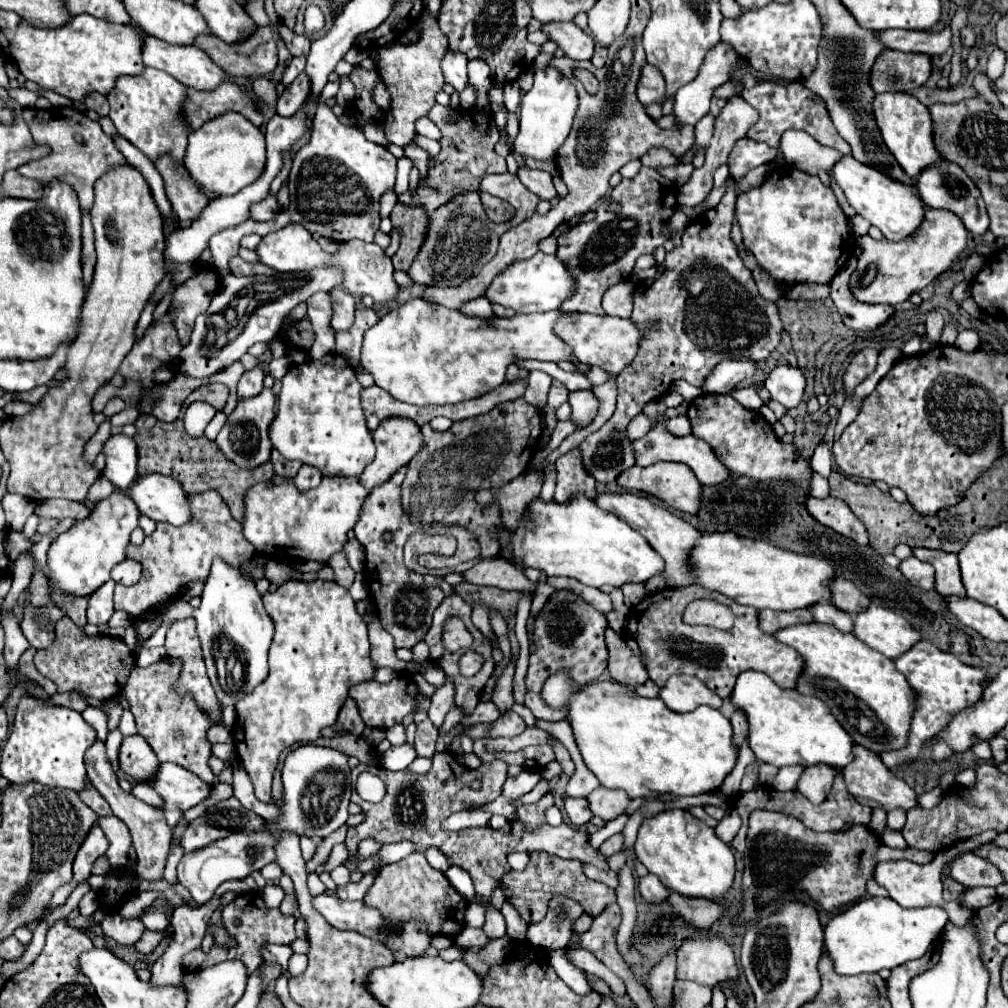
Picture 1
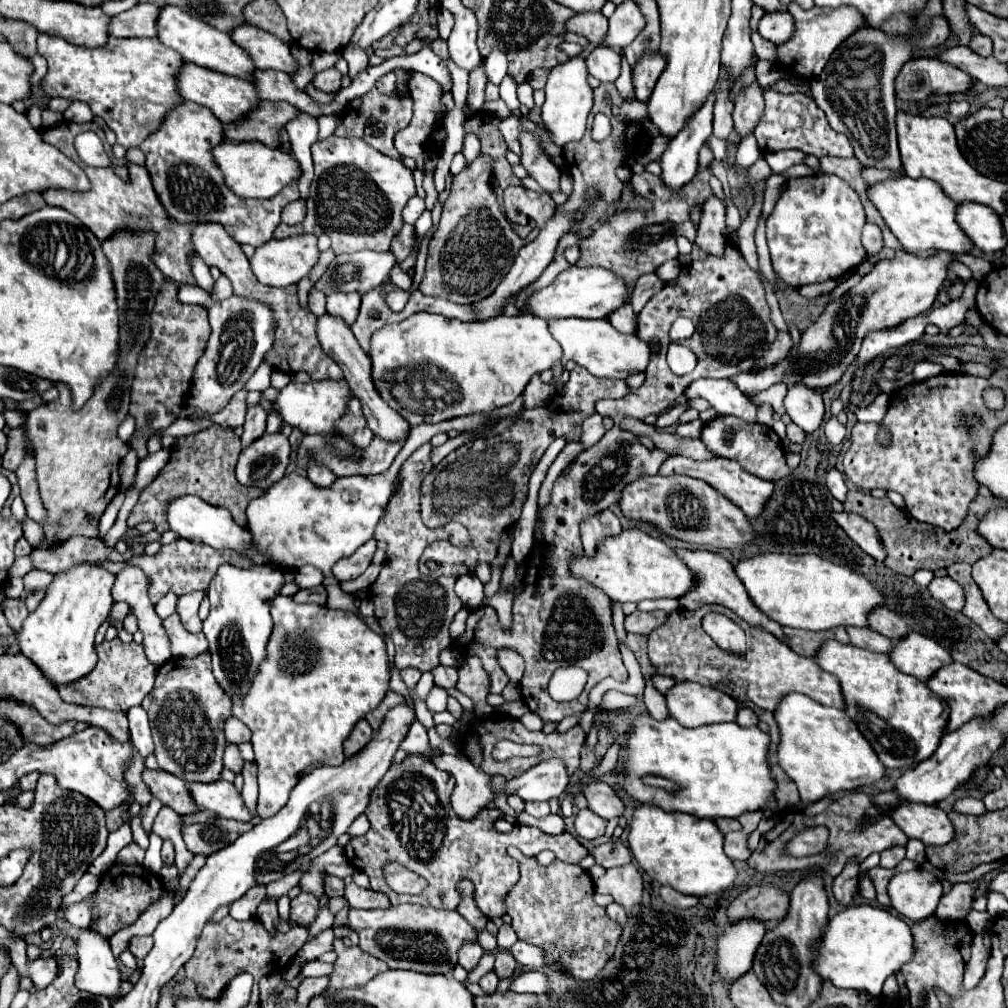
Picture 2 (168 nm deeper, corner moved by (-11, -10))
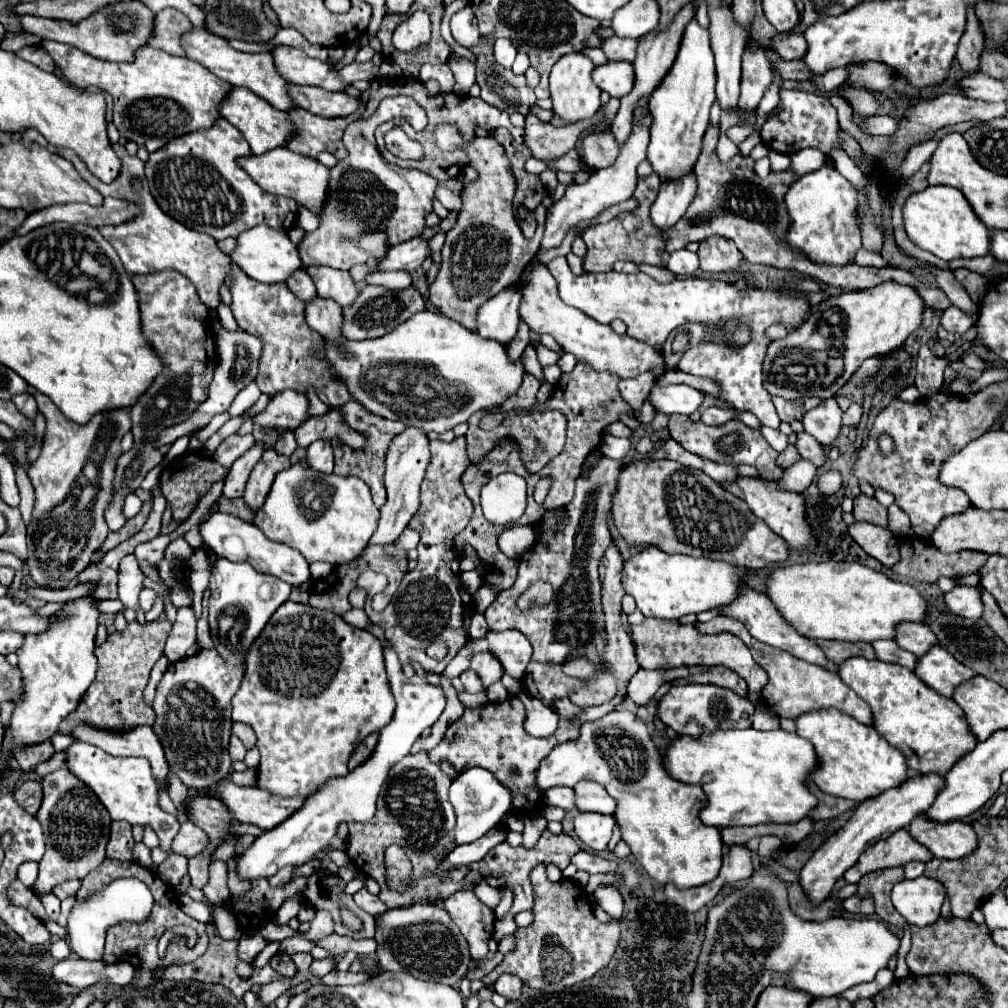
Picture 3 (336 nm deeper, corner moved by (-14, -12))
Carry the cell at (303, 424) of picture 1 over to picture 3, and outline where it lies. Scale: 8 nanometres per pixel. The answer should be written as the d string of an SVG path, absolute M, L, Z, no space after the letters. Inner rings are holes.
M284 391L270 399L268 407L256 415L252 421L260 427L276 427L294 431L298 425L302 425L308 417L308 399L302 393L296 391Z

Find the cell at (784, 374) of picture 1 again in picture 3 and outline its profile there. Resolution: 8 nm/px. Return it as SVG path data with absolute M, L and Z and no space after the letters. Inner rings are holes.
M826 399L818 407L808 411L802 423L804 423L806 433L810 433L820 445L832 447L836 437L840 435L840 427L842 427L840 417L842 417L842 411L838 409L836 401Z

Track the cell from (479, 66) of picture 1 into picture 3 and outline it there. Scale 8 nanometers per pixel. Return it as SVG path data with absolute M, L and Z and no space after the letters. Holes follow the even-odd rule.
M496 39L494 43L494 57L496 61L502 65L502 67L512 67L514 63L514 57L516 57L516 49L514 49L514 43L510 39Z

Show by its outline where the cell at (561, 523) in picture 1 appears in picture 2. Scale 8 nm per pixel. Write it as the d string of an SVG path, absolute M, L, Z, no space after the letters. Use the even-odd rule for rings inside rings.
M639 527L623 529L619 535L605 537L597 545L593 557L577 555L575 559L571 559L571 573L579 579L593 583L613 601L619 603L625 601L639 603L643 599L659 599L659 597L677 599L693 587L693 575L689 573L687 565L683 565L683 561L675 557L671 547L663 539L657 539Z

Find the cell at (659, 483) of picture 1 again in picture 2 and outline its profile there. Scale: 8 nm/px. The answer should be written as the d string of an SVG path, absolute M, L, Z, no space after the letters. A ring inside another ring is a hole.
M639 477L623 489L619 499L625 517L647 521L667 535L687 541L691 545L709 545L713 549L735 549L749 543L753 529L747 523L745 513L729 499L717 493L711 485L693 477Z

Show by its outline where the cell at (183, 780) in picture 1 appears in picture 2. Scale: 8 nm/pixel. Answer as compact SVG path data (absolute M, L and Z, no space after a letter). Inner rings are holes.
M223 779L215 783L187 783L195 805L203 811L213 811L217 817L237 819L237 821L251 821L253 815L245 807L241 793Z

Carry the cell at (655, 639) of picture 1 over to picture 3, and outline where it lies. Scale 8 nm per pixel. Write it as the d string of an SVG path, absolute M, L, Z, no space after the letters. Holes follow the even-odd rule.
M718 615L718 617L714 617L708 623L696 623L696 625L698 625L698 629L702 633L732 633L732 635L740 637L750 647L754 659L768 673L768 685L764 687L762 697L776 711L778 717L796 719L802 713L810 713L814 709L834 707L834 709L838 709L838 711L854 717L856 721L860 721L864 725L872 725L874 723L872 721L872 711L866 705L866 701L862 701L860 697L856 697L856 693L842 683L842 679L838 677L838 673L832 673L832 671L828 671L824 667L818 667L818 665L812 665L812 663L806 663L802 659L792 657L790 653L786 653L782 649L774 649L774 647L768 647L768 645L756 641L754 637L750 637L750 633L746 631L746 627L738 619Z

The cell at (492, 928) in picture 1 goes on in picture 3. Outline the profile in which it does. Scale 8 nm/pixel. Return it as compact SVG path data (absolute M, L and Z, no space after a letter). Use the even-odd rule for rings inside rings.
M504 973L496 985L494 985L494 991L500 993L502 997L506 997L508 1001L518 1001L520 993L522 993L522 981L518 977L512 977L508 973Z

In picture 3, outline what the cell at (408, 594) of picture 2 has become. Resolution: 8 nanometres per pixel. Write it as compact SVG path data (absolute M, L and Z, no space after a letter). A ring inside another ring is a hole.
M456 437L450 443L430 441L430 451L432 451L432 461L422 481L420 509L416 511L416 515L408 525L420 533L418 567L406 573L398 591L394 593L392 601L382 613L376 613L370 607L372 593L368 593L366 613L372 623L378 623L382 627L388 641L392 641L402 665L414 659L422 667L434 673L442 673L446 665L454 659L458 649L462 649L468 643L470 617L474 611L472 595L460 583L458 561L450 551L454 537L464 529L464 525L470 521L472 515L472 503L466 497L464 487L460 483L460 477L468 469L470 459L466 455L466 437ZM432 641L448 643L450 651L446 659L434 661L426 655L426 647Z

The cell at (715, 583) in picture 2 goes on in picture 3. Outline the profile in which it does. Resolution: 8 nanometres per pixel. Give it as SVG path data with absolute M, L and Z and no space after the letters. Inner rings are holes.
M742 587L738 599L736 599L734 603L730 603L728 607L724 607L724 609L714 609L714 611L708 611L708 613L700 613L700 615L698 615L698 621L700 621L700 623L706 623L706 621L714 619L716 615L736 617L738 621L742 621L742 623L746 625L748 633L750 633L754 639L758 639L758 641L762 641L762 643L766 643L766 645L778 647L778 649L782 649L782 651L788 651L790 655L794 655L794 657L798 657L798 659L804 659L804 661L808 661L808 663L820 665L820 667L824 667L824 669L828 669L828 671L838 671L838 665L826 659L826 655L822 653L822 649L816 645L814 639L806 639L806 637L802 637L800 633L796 633L796 629L794 629L792 625L786 625L786 619L778 613L778 609L774 609L772 601L770 601L766 595L752 591L750 587Z

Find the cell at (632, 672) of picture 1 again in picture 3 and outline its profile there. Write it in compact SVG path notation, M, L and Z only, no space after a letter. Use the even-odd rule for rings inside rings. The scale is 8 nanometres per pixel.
M722 665L710 667L708 671L698 673L698 675L690 675L690 677L686 677L686 679L676 679L674 685L678 685L678 683L716 683L716 685L720 685L720 687L732 689L732 691L738 693L740 697L746 697L746 695L748 695L748 685L746 685L746 681L744 681L738 673L734 673L734 671L730 671L728 667L722 667Z

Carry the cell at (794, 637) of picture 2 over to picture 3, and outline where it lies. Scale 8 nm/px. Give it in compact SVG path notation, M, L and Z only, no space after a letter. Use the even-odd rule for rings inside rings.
M818 641L818 645L824 649L826 657L840 665L842 661L850 657L866 657L866 659L876 659L876 653L872 645L866 643L840 643L840 641Z

